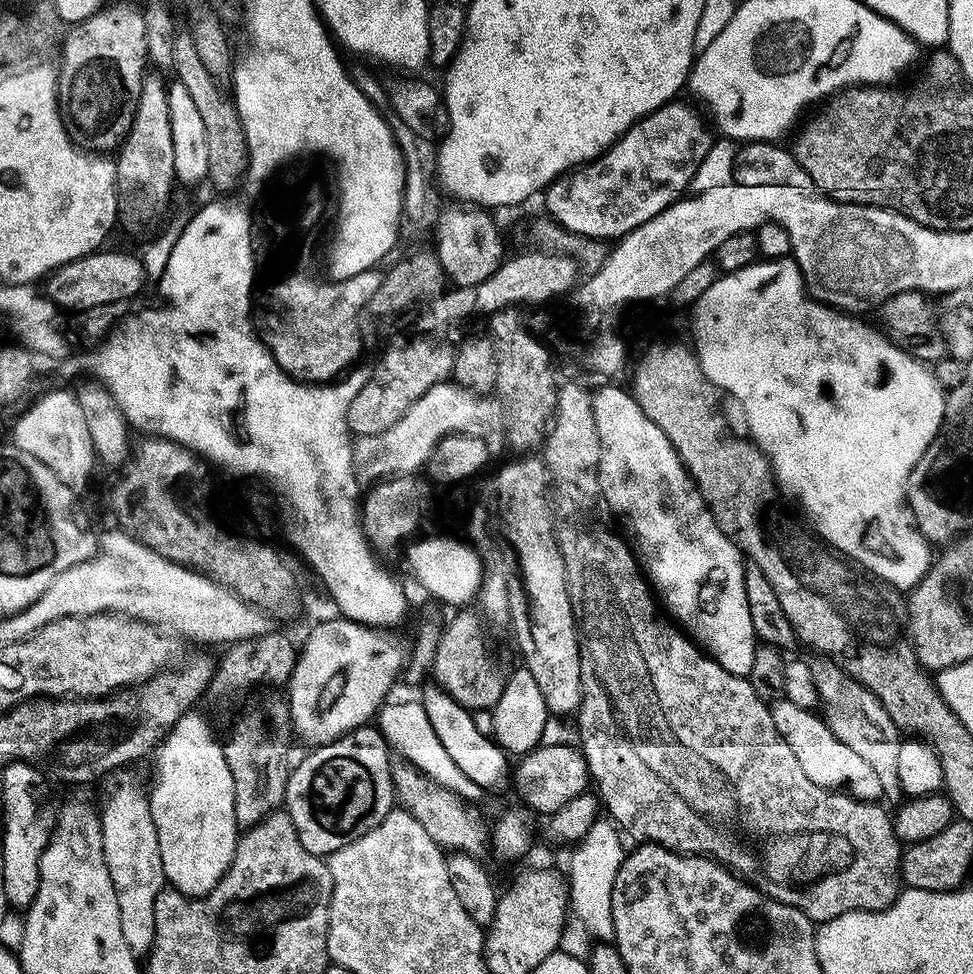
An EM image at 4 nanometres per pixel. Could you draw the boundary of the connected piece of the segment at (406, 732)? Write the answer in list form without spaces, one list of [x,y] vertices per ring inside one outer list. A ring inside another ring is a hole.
[[[410,700],[408,702],[398,702],[389,706],[387,712],[379,711],[376,716],[376,724],[380,732],[387,741],[389,747],[396,749],[407,763],[414,765],[420,772],[424,772],[431,780],[437,781],[443,788],[449,789],[465,799],[467,803],[478,804],[486,793],[478,784],[455,765],[450,754],[442,747],[442,742],[438,741],[438,736],[430,726],[424,705],[421,701]]]

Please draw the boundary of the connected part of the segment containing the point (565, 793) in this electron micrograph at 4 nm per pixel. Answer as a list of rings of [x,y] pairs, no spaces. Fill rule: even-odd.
[[[542,744],[525,753],[512,772],[512,788],[520,796],[519,801],[535,813],[549,816],[564,807],[570,800],[585,793],[591,776],[584,753],[579,747],[568,744]]]

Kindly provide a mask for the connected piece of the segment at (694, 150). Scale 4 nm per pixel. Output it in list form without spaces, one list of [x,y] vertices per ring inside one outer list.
[[[682,100],[668,101],[658,110],[633,123],[602,155],[564,173],[549,184],[542,196],[547,215],[560,227],[585,239],[618,240],[685,195],[713,143],[713,133],[710,128],[706,128],[696,109]]]

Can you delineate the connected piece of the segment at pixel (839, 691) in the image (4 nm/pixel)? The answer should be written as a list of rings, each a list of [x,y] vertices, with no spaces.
[[[827,658],[811,661],[810,673],[819,707],[824,707],[822,719],[828,724],[829,730],[878,774],[883,795],[899,801],[902,789],[898,778],[898,750],[902,736],[882,702],[870,689],[862,687]]]

